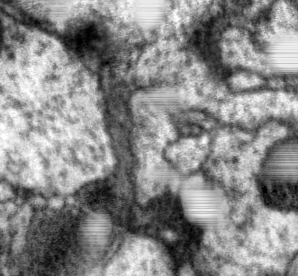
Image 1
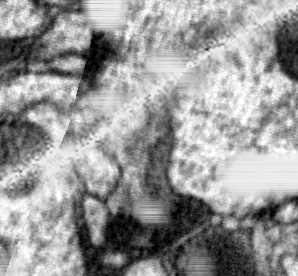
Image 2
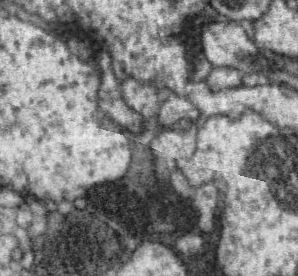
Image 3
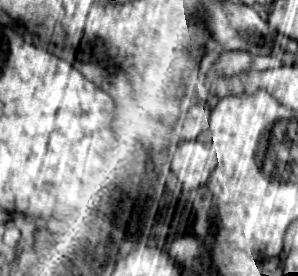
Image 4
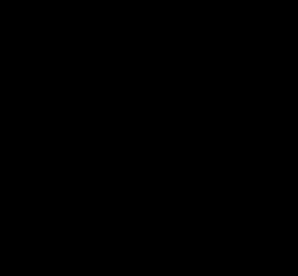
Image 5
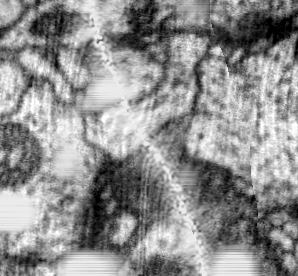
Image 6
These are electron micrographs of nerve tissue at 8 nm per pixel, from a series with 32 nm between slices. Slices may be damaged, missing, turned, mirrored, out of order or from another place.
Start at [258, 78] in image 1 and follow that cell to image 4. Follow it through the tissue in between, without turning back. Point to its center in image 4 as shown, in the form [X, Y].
[231, 63]

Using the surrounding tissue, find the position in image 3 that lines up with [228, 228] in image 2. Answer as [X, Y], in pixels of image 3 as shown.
[68, 212]

